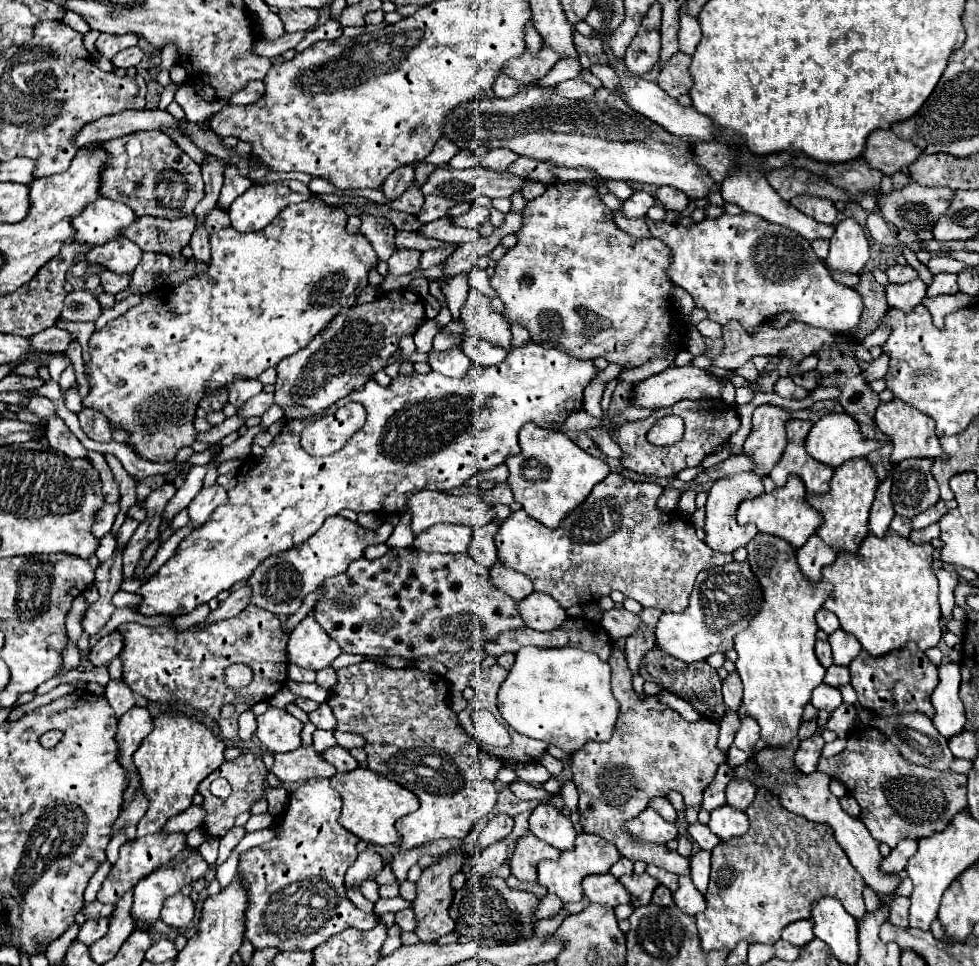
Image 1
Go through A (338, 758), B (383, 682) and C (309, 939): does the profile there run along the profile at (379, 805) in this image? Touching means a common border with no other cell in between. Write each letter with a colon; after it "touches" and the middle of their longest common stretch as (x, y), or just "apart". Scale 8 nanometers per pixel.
A: touches (347, 771)
B: touches (403, 787)
C: touches (341, 810)

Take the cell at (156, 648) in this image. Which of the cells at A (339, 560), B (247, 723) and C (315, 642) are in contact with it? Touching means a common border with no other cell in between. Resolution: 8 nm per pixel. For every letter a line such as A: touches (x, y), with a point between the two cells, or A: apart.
A: touches (266, 610)
B: touches (237, 725)
C: touches (286, 647)

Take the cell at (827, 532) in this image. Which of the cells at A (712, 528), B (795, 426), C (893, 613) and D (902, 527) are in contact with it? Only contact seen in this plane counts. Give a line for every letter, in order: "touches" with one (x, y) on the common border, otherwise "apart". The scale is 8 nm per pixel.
A: apart
B: touches (828, 486)
C: touches (859, 546)
D: apart

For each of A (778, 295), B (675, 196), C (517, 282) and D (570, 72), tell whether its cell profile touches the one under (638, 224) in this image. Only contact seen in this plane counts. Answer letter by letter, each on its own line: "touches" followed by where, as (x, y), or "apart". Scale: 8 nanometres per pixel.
A: touches (647, 226)
B: apart
C: touches (626, 231)
D: apart

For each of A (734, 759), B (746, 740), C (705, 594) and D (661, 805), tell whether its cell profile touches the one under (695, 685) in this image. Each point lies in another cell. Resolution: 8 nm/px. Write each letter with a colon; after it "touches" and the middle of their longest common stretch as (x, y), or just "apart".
A: apart
B: apart
C: touches (677, 658)
D: apart

